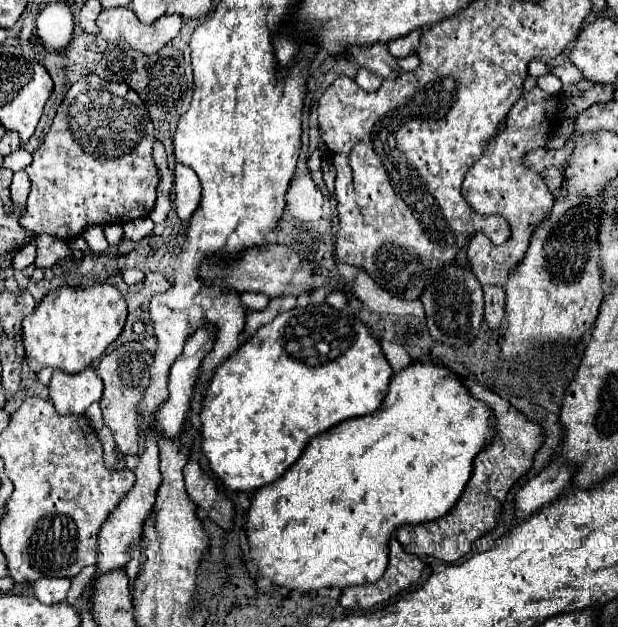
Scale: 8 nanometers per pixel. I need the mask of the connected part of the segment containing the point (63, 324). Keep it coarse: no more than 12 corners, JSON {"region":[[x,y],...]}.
{"region":[[115,285],[55,289],[23,321],[27,363],[79,373],[119,337]]}

